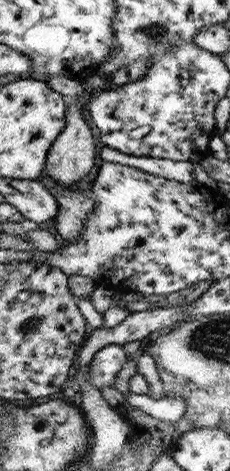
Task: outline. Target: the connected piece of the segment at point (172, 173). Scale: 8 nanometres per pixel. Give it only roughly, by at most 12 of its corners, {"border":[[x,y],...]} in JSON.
{"border":[[107,145],[104,162],[119,162],[180,183],[195,181],[190,161],[134,156]]}

